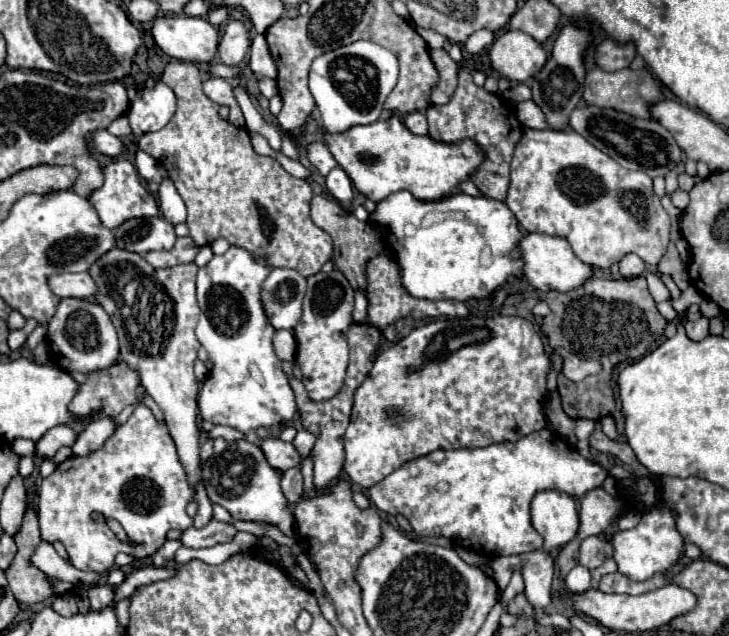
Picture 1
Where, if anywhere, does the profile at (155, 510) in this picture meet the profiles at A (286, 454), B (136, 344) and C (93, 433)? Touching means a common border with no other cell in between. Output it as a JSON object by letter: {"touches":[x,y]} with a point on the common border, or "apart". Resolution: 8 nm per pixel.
{"A":"apart","B":{"touches":[179,461]},"C":{"touches":[94,450]}}

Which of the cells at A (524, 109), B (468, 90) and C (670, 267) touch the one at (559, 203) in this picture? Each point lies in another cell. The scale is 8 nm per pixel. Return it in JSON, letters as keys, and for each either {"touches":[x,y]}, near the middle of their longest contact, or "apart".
{"A":{"touches":[535,128]},"B":{"touches":[510,164]},"C":{"touches":[663,255]}}

